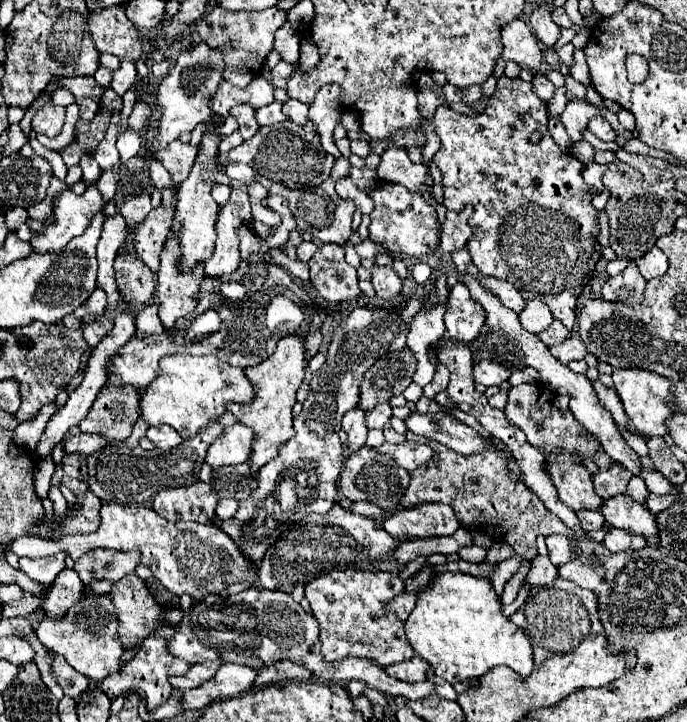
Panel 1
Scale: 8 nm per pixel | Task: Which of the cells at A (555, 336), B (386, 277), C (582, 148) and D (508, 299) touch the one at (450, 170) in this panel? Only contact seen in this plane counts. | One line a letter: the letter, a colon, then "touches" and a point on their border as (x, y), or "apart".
A: touches (563, 324)
B: apart
C: touches (576, 157)
D: touches (505, 281)

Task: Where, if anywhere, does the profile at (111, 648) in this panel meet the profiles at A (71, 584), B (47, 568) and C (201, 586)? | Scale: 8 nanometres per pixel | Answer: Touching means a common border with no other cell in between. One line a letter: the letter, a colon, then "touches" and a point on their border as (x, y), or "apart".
A: touches (68, 611)
B: apart
C: apart

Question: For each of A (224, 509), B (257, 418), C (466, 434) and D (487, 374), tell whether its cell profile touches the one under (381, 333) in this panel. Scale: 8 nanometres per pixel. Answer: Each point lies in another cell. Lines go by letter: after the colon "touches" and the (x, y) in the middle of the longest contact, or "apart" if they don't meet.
A: touches (231, 514)
B: touches (279, 446)
C: apart
D: apart

